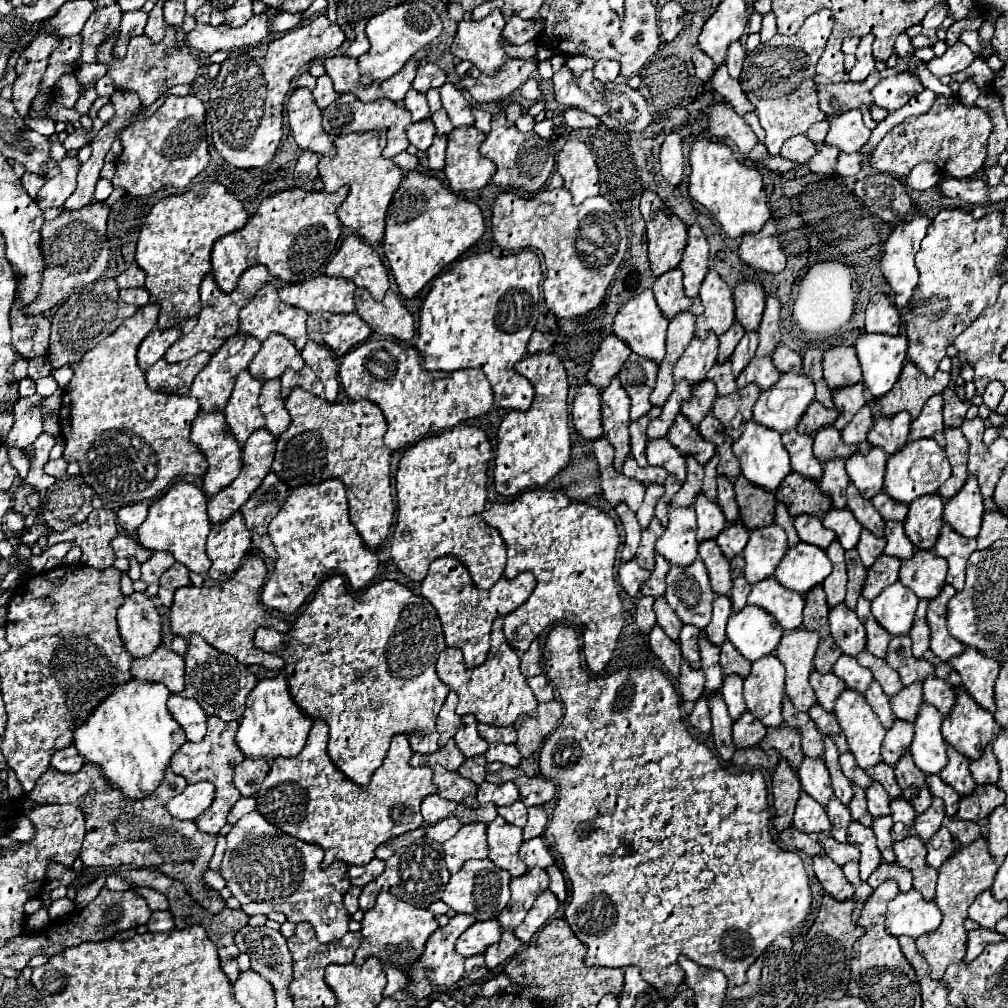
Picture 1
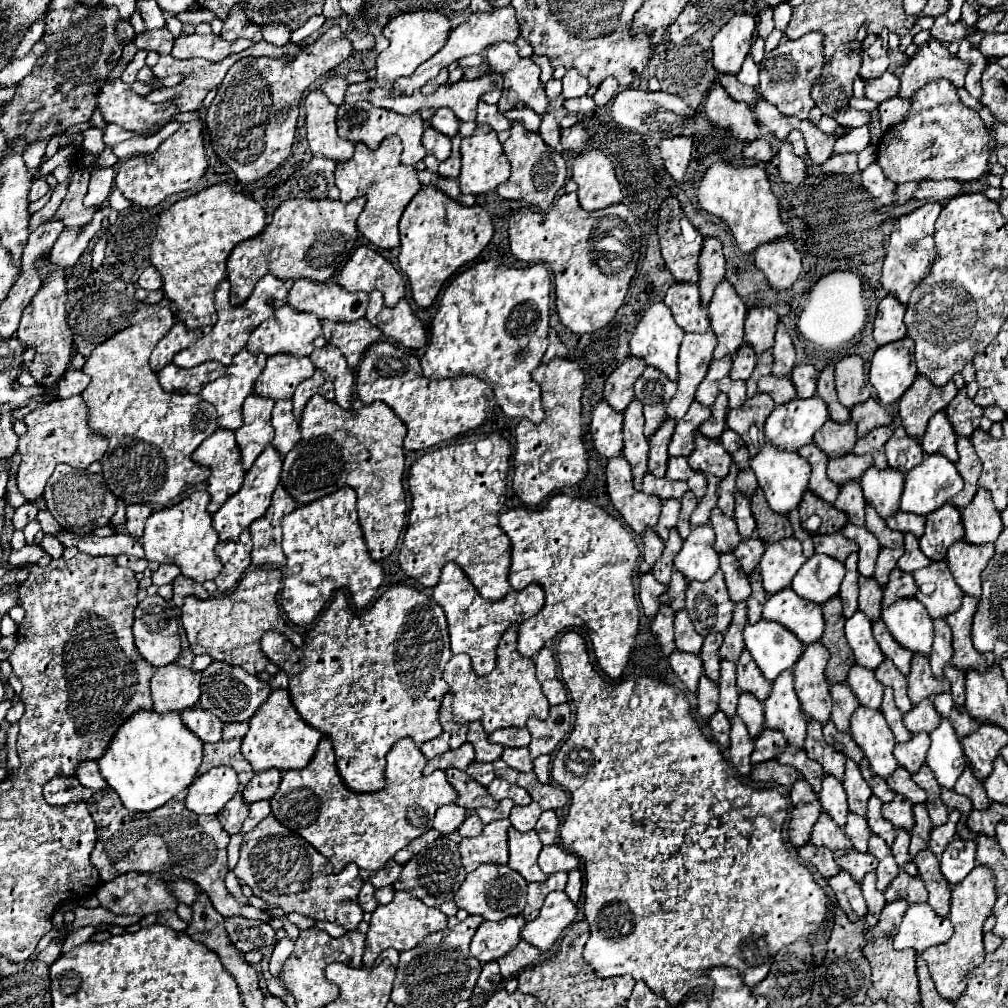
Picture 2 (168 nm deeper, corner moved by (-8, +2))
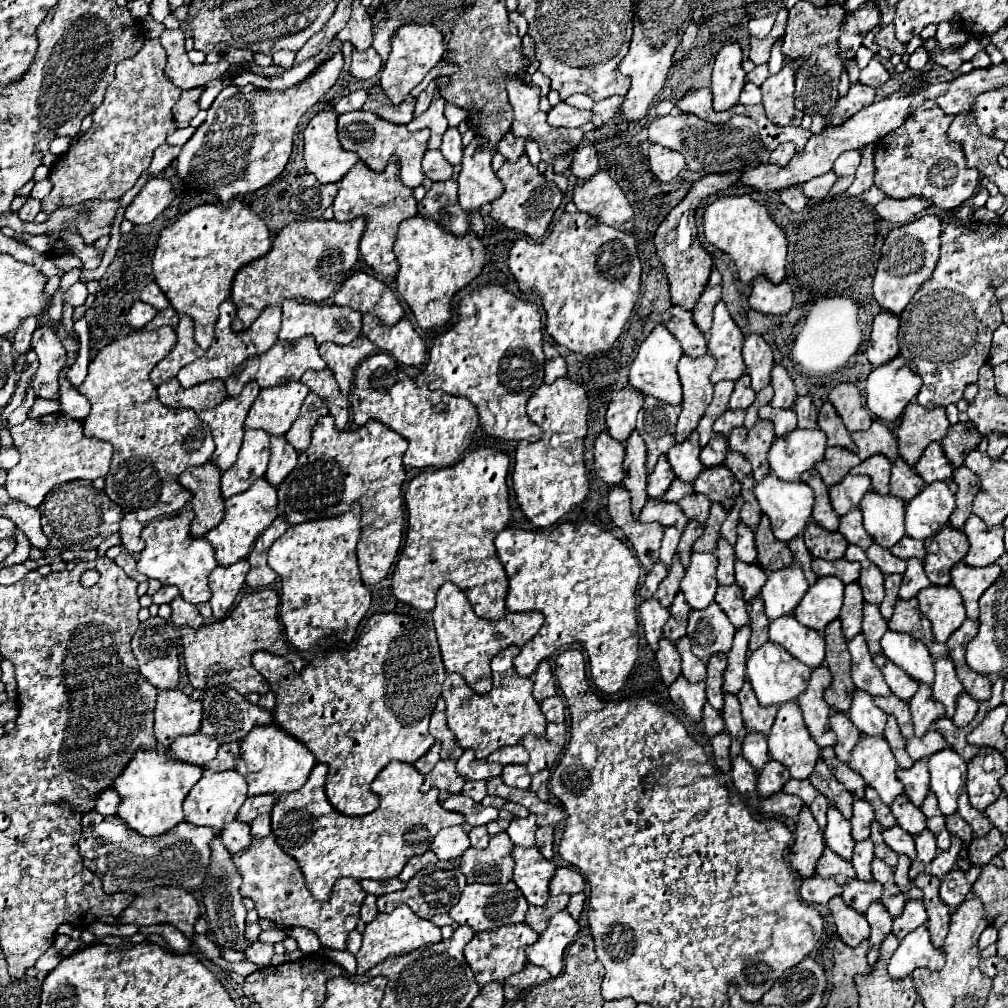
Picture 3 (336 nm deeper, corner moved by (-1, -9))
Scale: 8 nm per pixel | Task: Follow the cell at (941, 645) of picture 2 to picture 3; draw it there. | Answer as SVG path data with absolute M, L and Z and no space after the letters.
M950 657L936 659L936 681L932 685L934 697L946 707L946 717L952 719L956 711L956 699L964 693L960 679L956 677L954 663Z

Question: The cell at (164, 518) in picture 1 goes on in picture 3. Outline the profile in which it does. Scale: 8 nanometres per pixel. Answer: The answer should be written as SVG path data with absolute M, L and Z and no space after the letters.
M182 511L174 517L162 517L156 521L150 521L144 531L142 539L146 541L144 551L138 559L138 571L144 573L148 579L158 579L162 585L174 585L180 589L180 595L192 603L206 603L210 601L210 589L208 589L208 575L216 567L212 545L206 539L192 539L190 535L190 523L194 519L192 511Z

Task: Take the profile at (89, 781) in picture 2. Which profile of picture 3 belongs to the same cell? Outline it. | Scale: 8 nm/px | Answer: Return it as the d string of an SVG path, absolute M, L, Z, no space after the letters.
M108 789L104 793L98 795L96 803L96 811L102 815L116 815L116 807L120 805L120 795L116 795L116 791Z

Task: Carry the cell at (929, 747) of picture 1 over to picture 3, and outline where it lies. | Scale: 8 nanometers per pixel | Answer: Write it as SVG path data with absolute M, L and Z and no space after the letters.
M950 747L930 757L930 791L938 797L940 811L948 817L958 809L958 797L966 791L966 761Z

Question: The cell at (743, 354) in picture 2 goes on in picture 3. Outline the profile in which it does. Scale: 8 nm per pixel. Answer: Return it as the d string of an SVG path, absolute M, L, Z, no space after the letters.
M742 375L736 381L734 393L730 397L730 409L748 409L756 399L756 393L750 389L750 379L748 375Z

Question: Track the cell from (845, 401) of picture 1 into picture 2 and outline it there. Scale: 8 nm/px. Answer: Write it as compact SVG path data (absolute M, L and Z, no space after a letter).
M867 398L863 404L855 404L855 408L851 408L851 420L857 424L857 436L865 436L871 428L889 424L891 416L875 398Z

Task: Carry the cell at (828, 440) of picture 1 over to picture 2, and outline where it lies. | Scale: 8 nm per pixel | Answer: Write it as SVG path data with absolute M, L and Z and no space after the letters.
M849 452L847 456L829 458L827 474L835 484L843 484L847 480L859 480L859 476L873 464L873 456L855 456Z

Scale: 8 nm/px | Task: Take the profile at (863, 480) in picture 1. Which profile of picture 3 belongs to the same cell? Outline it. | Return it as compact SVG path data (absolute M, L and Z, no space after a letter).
M870 491L860 503L860 511L866 531L880 547L892 549L906 535L902 499Z

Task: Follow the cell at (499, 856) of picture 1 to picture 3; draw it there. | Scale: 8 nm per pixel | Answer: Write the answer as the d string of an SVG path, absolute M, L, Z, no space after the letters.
M516 847L512 857L516 859L514 883L520 887L530 905L544 905L550 897L548 883L552 879L552 871L556 871L556 865L546 861L536 847Z

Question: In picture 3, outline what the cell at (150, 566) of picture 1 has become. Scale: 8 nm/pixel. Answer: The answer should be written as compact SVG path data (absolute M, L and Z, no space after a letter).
M164 585L152 599L156 605L162 605L162 603L170 603L170 599L176 599L180 593L176 587L170 587L170 585Z

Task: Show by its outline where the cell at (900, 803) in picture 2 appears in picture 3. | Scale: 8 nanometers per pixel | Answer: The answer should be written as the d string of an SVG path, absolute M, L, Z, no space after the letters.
M892 827L892 829L884 829L882 831L886 845L896 851L898 855L908 855L910 859L916 857L916 847L914 847L914 837L910 833L906 833L902 827Z

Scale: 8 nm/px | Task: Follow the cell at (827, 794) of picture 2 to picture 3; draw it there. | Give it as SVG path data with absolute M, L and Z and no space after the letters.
M832 805L828 809L828 825L824 829L824 839L826 839L826 845L836 855L840 855L846 861L852 859L854 839L850 835L850 821L846 821L842 817L842 813L836 811L836 807L832 807Z

